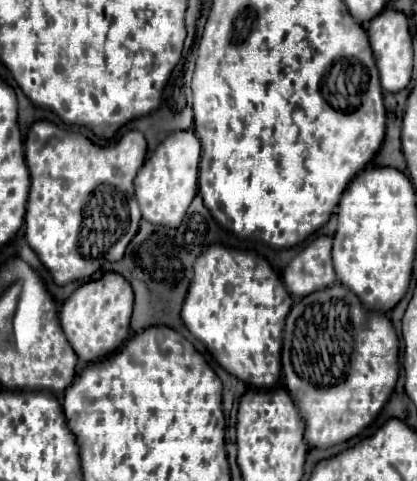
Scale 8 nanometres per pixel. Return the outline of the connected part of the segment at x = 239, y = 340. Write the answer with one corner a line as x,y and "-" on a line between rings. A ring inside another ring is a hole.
215,243
195,261
194,277
181,309
181,319
191,335
211,351
223,369
253,387
269,389
277,383
281,373
281,333
291,303
293,299
289,291
265,257

